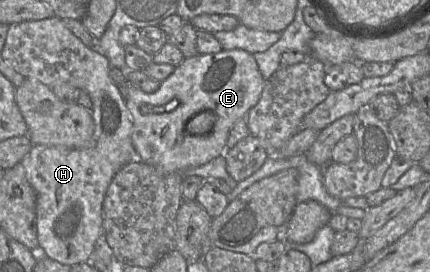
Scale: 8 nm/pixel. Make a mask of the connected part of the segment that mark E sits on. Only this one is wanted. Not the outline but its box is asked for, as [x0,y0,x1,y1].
[119,49,265,174]

